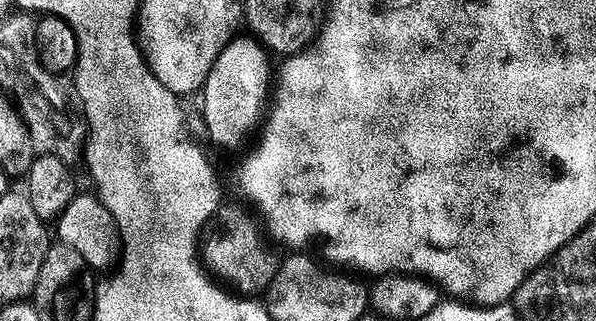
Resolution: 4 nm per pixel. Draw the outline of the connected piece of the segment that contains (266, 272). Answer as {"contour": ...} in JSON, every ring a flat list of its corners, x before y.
{"contour":[[223,203,216,213,216,220,217,223,222,223,222,232,216,233,215,236,207,235,204,248,205,251,206,248,210,251,210,256,214,259,214,266,219,272,217,275,231,280,238,286,237,291,242,294,253,293,253,288,265,290,272,278,276,278,280,256,266,245,257,218,238,204]]}

